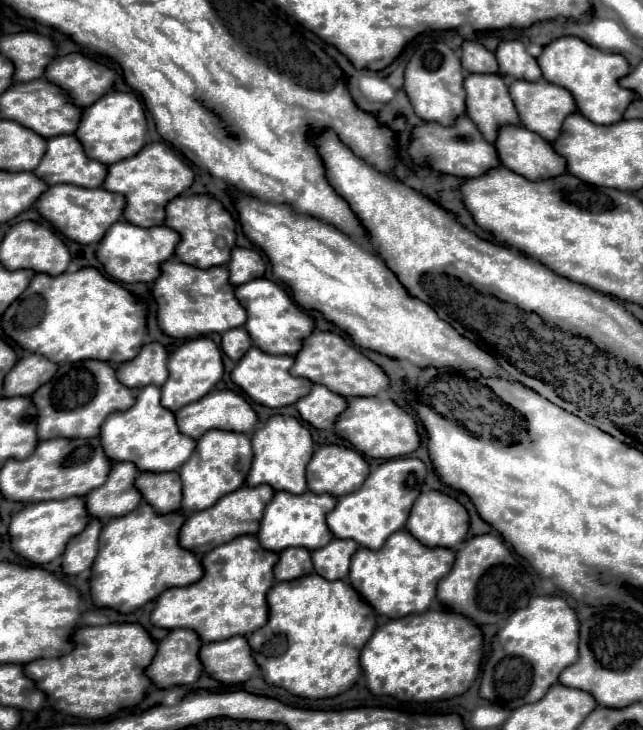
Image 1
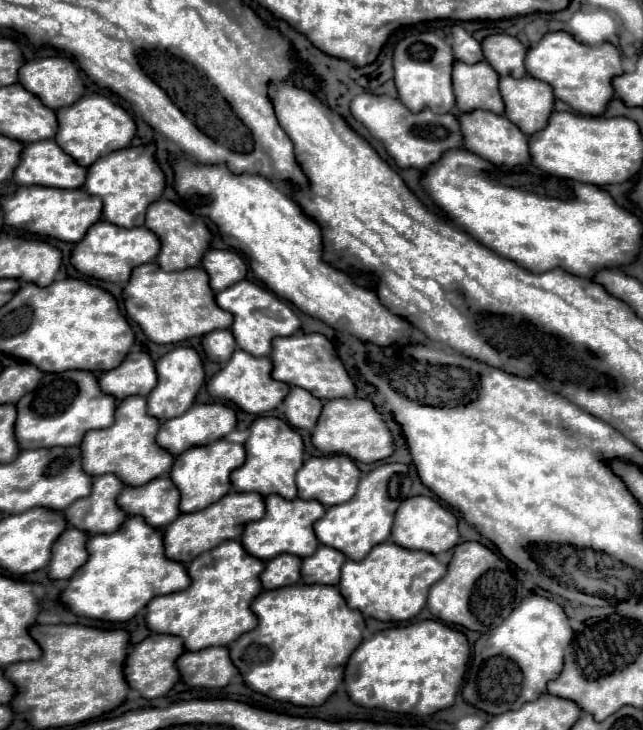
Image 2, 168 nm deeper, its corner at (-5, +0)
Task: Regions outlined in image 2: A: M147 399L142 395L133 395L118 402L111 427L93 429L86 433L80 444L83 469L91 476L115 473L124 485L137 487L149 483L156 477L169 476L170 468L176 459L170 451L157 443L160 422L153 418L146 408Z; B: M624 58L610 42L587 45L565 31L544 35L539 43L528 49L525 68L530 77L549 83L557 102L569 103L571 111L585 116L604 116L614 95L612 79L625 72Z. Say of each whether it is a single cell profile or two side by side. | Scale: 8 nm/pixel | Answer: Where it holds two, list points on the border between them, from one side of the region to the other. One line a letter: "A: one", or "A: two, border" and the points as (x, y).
A: one
B: one

